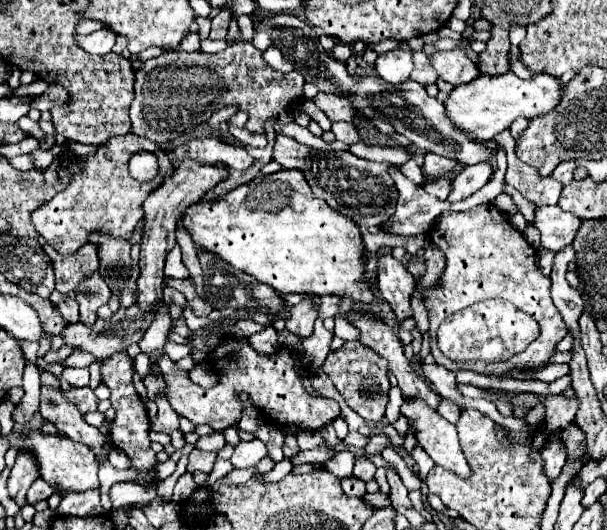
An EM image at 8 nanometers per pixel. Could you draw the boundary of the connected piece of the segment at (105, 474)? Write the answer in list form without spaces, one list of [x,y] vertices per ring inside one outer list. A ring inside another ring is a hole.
[[[104,449],[102,457],[100,457],[100,487],[104,487],[104,497],[108,497],[108,491],[114,483],[130,481],[130,479],[140,479],[140,473],[134,469],[124,469],[124,471],[114,469],[108,463],[108,449]]]

